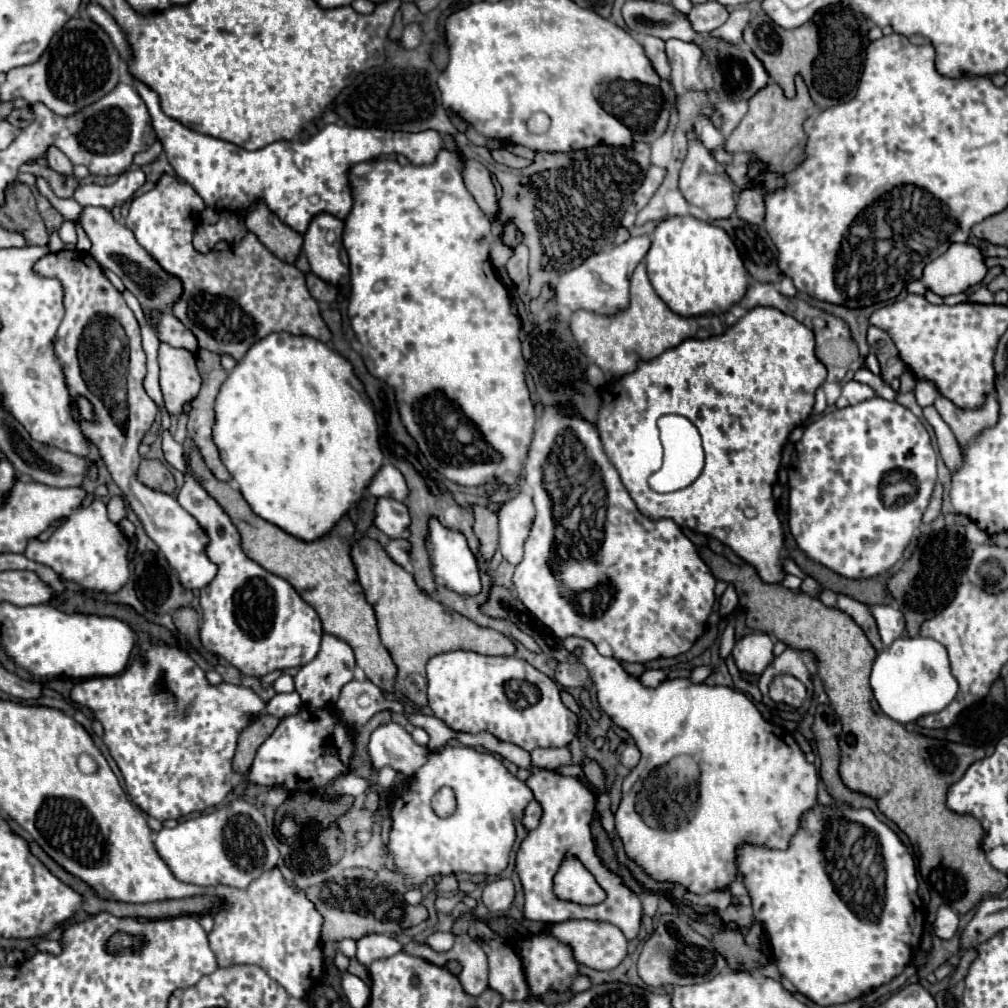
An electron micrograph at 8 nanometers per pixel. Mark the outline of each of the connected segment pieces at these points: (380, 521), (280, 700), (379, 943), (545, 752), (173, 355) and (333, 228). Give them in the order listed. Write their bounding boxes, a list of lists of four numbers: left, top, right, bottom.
[[374,499,410,539],[266,691,302,719],[356,933,404,967],[530,747,572,769],[160,343,202,415],[304,213,350,287]]

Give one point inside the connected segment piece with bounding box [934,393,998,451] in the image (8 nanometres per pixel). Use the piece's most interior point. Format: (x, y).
(965, 425)

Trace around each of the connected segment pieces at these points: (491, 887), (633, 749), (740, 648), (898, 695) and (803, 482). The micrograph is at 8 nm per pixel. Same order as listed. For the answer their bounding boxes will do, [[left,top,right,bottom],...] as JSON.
[[482,879,514,911],[622,743,640,769],[732,633,774,675],[870,637,958,725],[788,397,936,579]]

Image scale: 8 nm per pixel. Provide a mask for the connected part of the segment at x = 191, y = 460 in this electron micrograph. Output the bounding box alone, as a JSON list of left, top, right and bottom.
[184,441,396,693]

